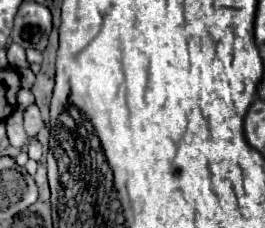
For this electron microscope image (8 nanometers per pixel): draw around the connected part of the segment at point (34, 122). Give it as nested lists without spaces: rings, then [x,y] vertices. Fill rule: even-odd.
[[[30,104],[24,112],[24,130],[30,138],[34,138],[40,132],[42,126],[42,118],[40,118],[40,110],[36,104]]]

